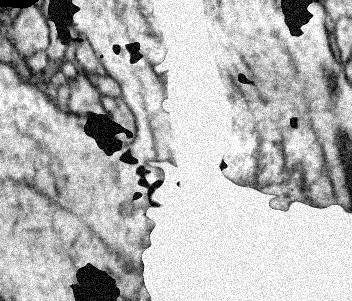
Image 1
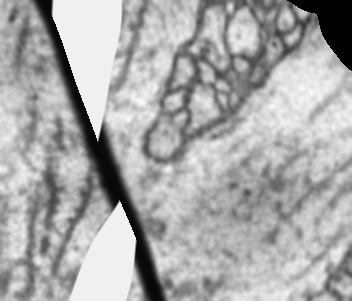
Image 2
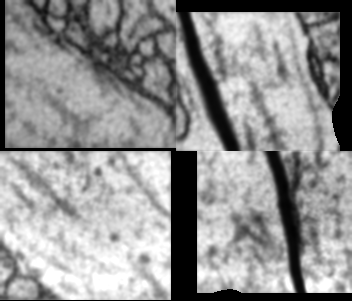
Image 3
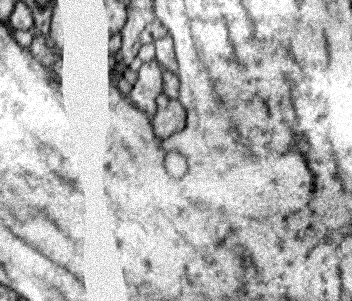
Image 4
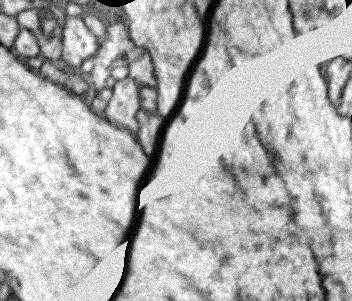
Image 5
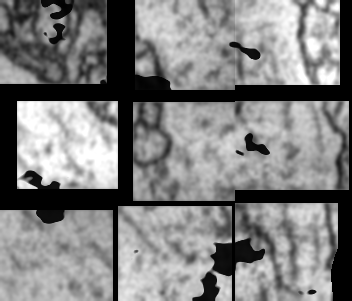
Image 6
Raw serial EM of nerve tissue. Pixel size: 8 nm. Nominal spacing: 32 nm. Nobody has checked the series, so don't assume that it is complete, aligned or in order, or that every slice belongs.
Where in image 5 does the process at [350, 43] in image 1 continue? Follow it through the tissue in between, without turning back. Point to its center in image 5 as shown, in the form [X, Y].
[339, 69]

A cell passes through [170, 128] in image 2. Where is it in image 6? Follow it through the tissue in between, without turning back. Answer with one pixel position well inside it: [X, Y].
[149, 146]

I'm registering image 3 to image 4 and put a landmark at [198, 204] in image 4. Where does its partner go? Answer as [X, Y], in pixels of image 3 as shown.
[223, 192]

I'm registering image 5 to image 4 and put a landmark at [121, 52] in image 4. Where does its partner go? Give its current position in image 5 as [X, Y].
[92, 76]

